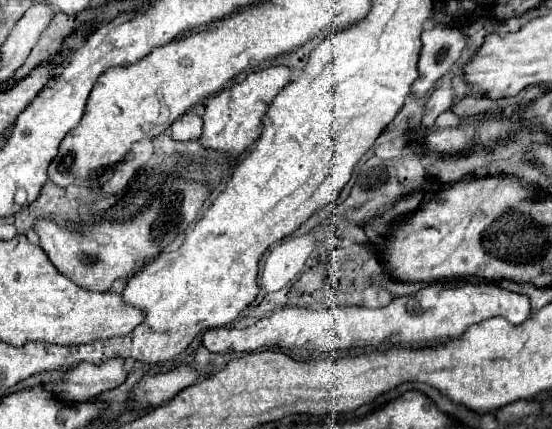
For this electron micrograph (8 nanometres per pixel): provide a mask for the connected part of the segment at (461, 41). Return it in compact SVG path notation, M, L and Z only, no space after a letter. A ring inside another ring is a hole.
M436 25L422 33L422 53L418 61L418 79L412 85L416 97L424 97L428 89L446 75L462 57L468 37L460 27Z

